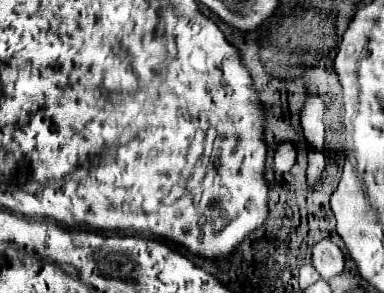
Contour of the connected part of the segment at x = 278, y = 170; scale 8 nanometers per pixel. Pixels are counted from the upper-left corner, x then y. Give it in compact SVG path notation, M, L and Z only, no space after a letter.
M293 144L293 150L277 150L274 161L273 170L275 170L275 174L283 174L283 172L291 170L291 166L297 162L297 146Z

